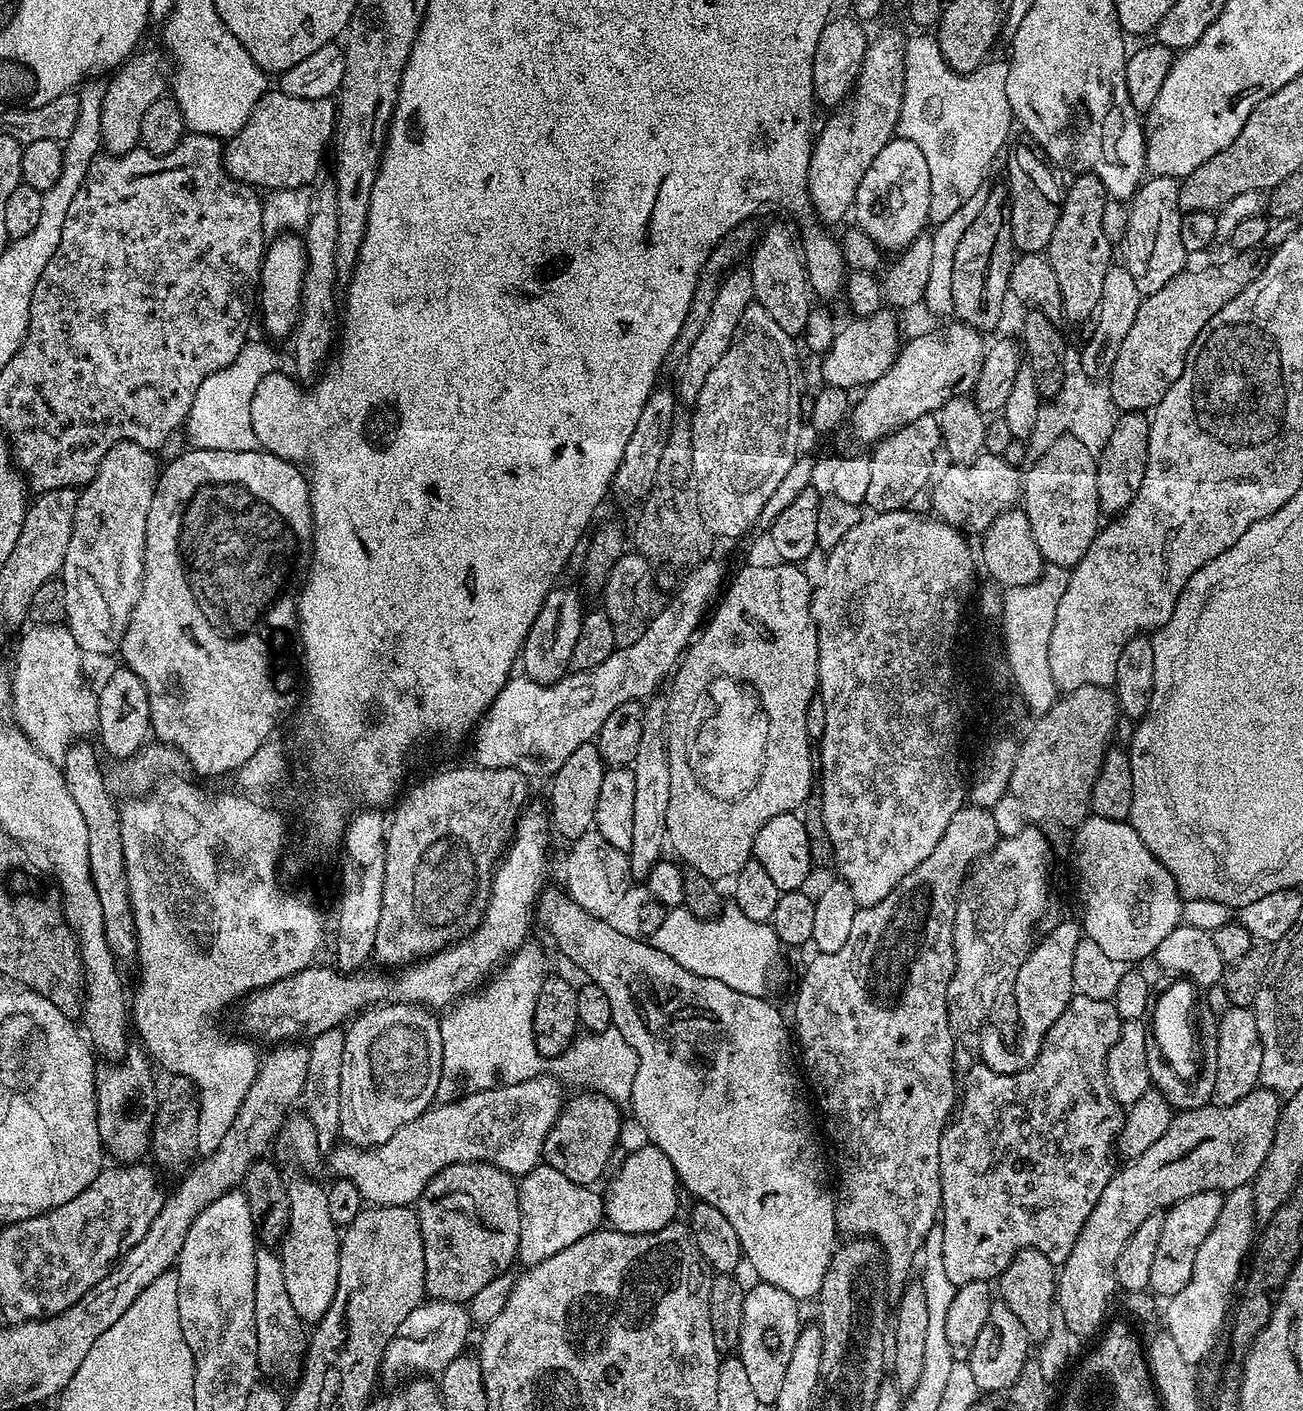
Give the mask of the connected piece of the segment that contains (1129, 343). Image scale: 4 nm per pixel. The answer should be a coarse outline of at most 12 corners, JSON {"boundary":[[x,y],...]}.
{"boundary":[[1255,255],[1182,271],[1141,299],[1110,360],[1121,413],[1155,409]]}

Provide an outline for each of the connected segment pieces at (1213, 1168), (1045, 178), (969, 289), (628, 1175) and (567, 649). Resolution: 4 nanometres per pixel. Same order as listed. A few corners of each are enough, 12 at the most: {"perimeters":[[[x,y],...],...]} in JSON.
{"perimeters":[[[1281,1097],[1177,1111],[1112,1175],[1058,1268],[1074,1335],[1105,1323],[1148,1215],[1251,1185]],[[1035,147],[1007,153],[1008,232],[1043,253],[1062,184]],[[985,217],[958,240],[946,292],[953,316],[984,332],[1002,304],[984,284],[998,236]],[[644,1142],[602,1196],[617,1232],[673,1223],[676,1171]],[[574,589],[546,594],[518,657],[541,686],[569,671],[586,611]]]}

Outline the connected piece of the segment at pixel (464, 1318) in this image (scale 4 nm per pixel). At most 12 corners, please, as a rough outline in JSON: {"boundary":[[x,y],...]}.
{"boundary":[[426,1300],[399,1317],[381,1371],[439,1372],[472,1320],[457,1301]]}

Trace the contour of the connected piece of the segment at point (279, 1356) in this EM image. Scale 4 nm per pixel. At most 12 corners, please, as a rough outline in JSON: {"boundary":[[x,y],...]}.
{"boundary":[[271,1252],[250,1284],[254,1352],[264,1372],[299,1357],[301,1321]]}

